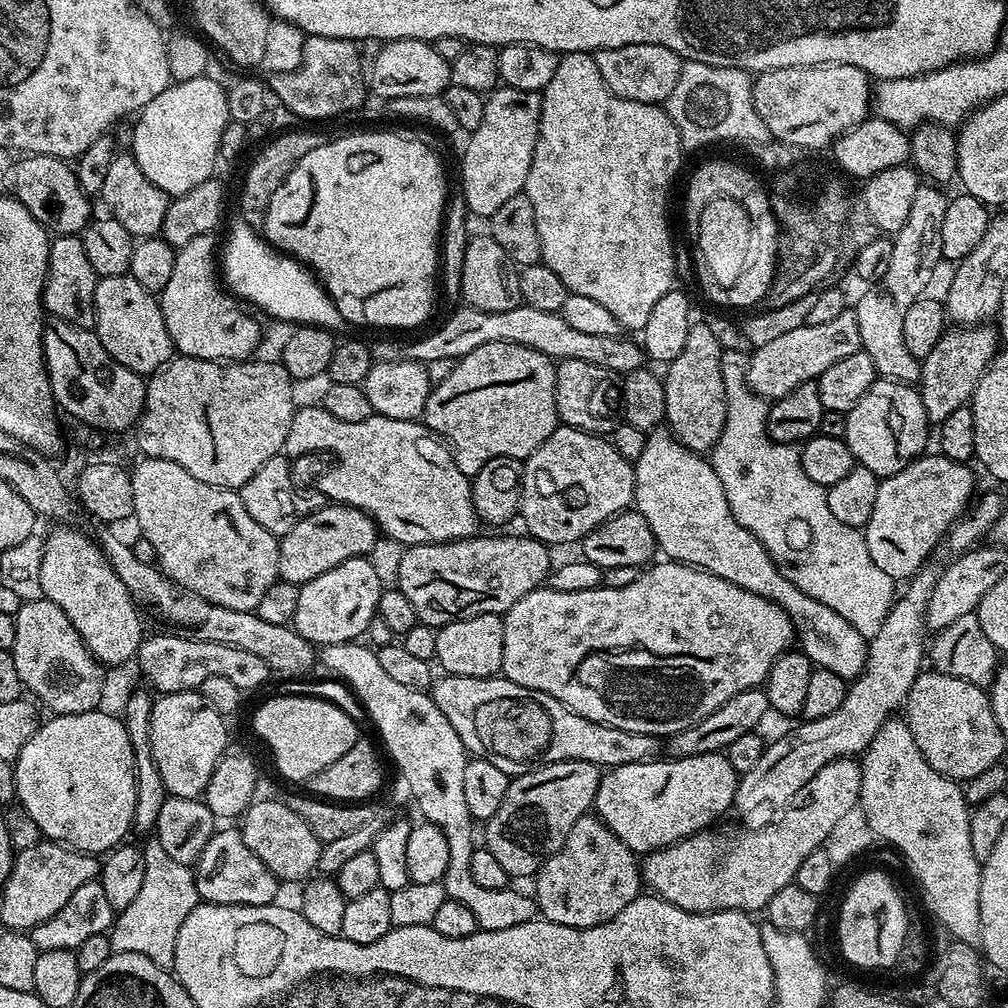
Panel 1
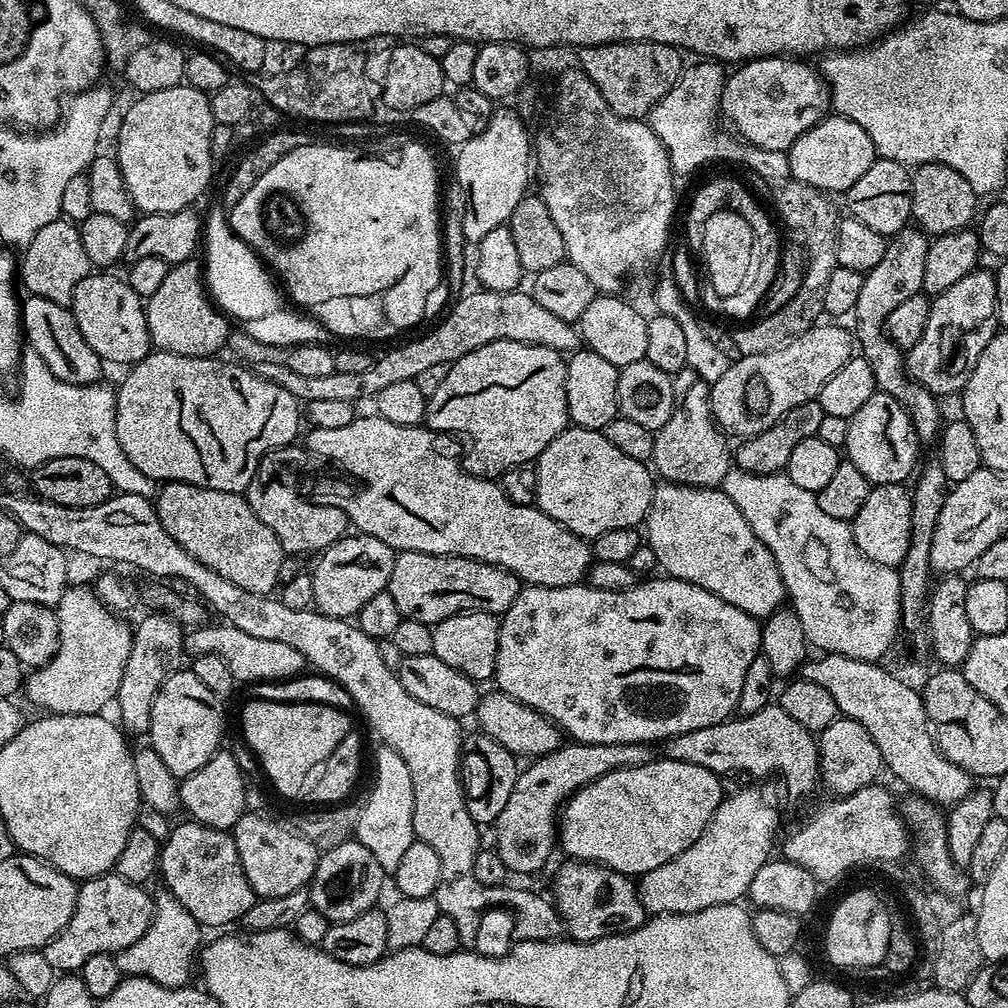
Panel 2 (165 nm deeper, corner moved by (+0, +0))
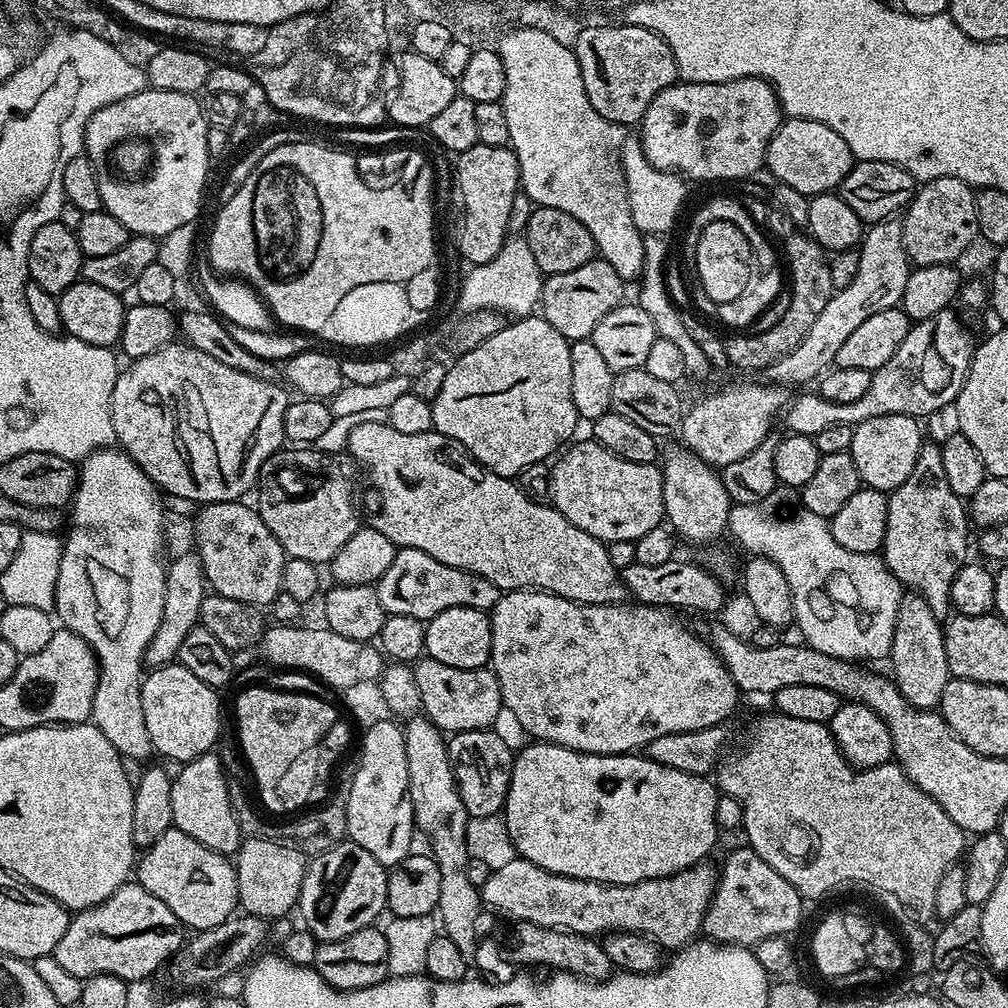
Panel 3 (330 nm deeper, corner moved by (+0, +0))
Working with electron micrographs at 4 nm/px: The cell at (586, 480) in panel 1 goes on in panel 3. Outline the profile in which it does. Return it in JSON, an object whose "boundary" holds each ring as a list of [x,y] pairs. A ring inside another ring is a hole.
{"boundary":[[[591,438],[579,440],[569,443],[555,457],[556,465],[554,463],[551,465],[552,477],[548,495],[552,507],[558,509],[567,520],[574,522],[578,530],[586,530],[586,534],[608,544],[627,540],[636,541],[642,538],[642,534],[661,527],[665,519],[664,499],[662,498],[663,471],[656,464],[626,462],[626,458],[618,458],[618,454],[606,450],[606,446],[602,446],[597,440]]]}

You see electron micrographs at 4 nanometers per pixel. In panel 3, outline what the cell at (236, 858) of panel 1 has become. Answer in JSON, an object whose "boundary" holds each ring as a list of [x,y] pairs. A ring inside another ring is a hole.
{"boundary":[[[174,826],[158,842],[143,849],[134,876],[154,898],[162,898],[188,930],[212,928],[226,922],[240,903],[235,863],[225,853],[202,846],[202,842],[190,838],[190,834],[182,834]]]}

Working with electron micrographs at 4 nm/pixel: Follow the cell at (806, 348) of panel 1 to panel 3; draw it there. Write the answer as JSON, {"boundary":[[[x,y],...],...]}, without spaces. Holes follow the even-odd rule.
{"boundary":[[[759,382],[760,384],[732,384],[696,405],[689,407],[684,413],[684,422],[678,429],[683,447],[689,448],[706,463],[717,470],[730,466],[730,462],[738,462],[738,458],[746,458],[750,450],[754,450],[762,441],[769,439],[768,430],[772,426],[772,415],[789,403],[785,389],[778,384]]]}

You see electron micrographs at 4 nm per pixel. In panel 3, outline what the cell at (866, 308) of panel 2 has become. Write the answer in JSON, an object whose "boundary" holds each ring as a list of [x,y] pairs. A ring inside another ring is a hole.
{"boundary":[[[921,443],[918,450],[918,462],[914,466],[914,470],[910,474],[910,478],[906,478],[906,482],[902,482],[902,486],[892,489],[887,493],[888,509],[886,510],[886,538],[882,549],[882,559],[884,565],[894,574],[894,578],[898,578],[901,585],[908,590],[918,590],[922,599],[930,606],[930,610],[934,610],[934,614],[944,618],[949,615],[952,599],[950,598],[950,586],[954,582],[954,574],[958,574],[958,570],[969,559],[968,556],[968,528],[970,529],[970,512],[966,507],[965,501],[958,494],[954,494],[954,490],[950,490],[950,482],[946,482],[946,470],[942,470],[942,454],[940,453],[940,444]]]}

